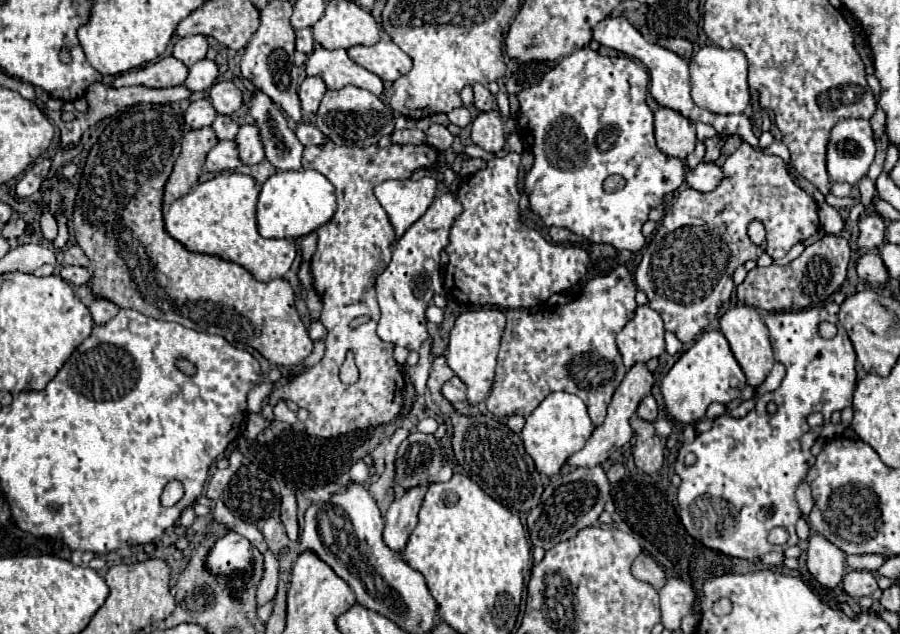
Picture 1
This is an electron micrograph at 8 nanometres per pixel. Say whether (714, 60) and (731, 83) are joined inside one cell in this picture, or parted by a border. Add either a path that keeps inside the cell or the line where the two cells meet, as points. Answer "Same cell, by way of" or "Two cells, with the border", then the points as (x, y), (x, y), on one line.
Same cell, by way of (728, 70)

